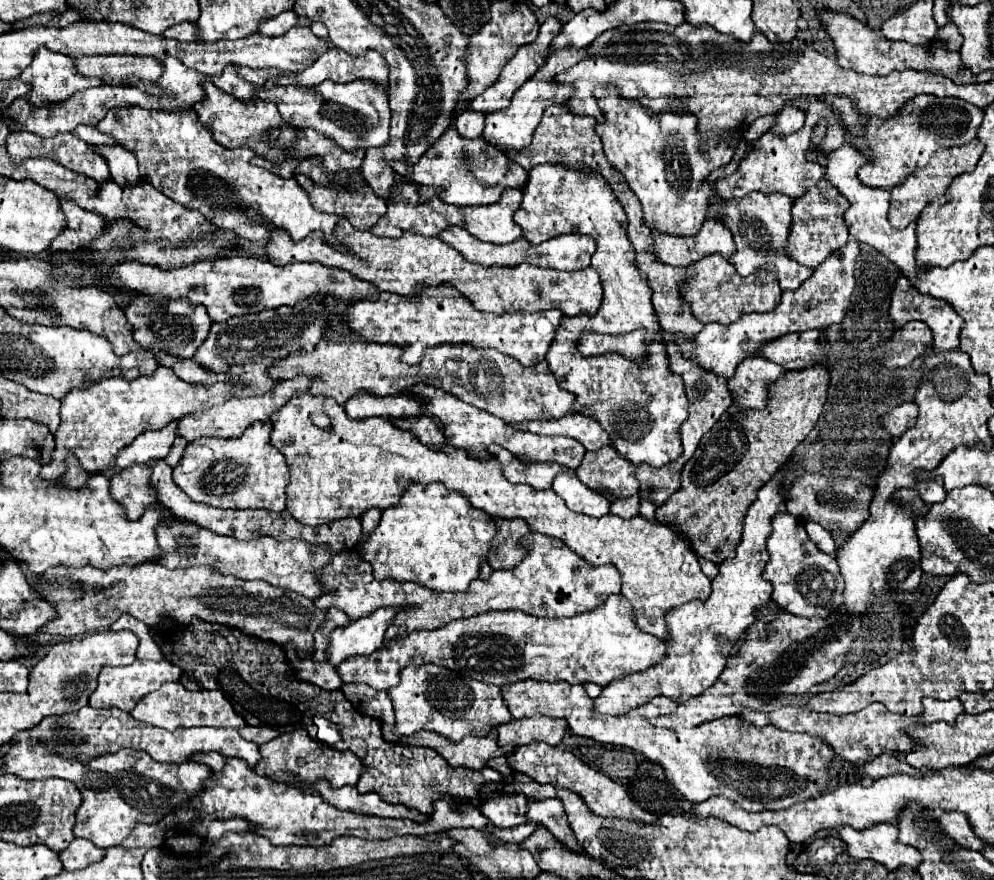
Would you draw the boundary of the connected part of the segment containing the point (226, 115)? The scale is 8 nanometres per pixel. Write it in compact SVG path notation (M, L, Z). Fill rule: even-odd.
M210 79L204 81L204 93L206 93L206 97L202 101L198 101L194 105L194 109L198 111L200 121L212 131L216 143L220 143L226 149L248 147L256 155L262 155L262 157L266 157L266 159L270 159L274 163L282 163L290 155L288 151L280 149L280 145L290 145L296 139L296 133L294 133L294 129L290 129L290 127L284 125L284 121L278 115L278 109L274 107L274 103L266 103L262 99L240 101L240 99L230 97L224 91L220 91ZM272 127L282 127L280 139L278 139L278 145L276 147L270 147L268 145L268 139L266 139L266 131L272 129Z

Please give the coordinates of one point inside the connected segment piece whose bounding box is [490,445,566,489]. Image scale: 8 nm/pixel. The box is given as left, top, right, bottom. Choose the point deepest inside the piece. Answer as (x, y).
(538, 475)

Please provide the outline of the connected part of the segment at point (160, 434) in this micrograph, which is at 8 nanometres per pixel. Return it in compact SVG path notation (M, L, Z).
M170 423L168 427L160 431L146 431L134 439L132 445L124 447L120 455L116 457L116 467L110 471L104 471L104 475L114 475L114 471L126 469L134 463L148 463L150 459L164 459L176 439L174 435L176 423Z

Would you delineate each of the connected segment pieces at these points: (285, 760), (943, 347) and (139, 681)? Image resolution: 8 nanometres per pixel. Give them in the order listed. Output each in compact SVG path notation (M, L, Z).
M298 729L292 733L282 733L266 745L260 745L260 761L254 765L254 771L270 781L282 781L284 775L294 775L302 779L302 783L314 783L318 779L326 779L330 787L338 789L344 785L356 785L362 775L362 761L352 751L338 751L326 743L310 739L306 729Z
M900 275L896 285L894 285L894 293L892 293L892 301L890 301L890 319L894 323L894 329L900 329L904 323L908 321L924 321L926 325L930 325L932 333L934 333L934 347L938 347L938 351L954 351L958 349L960 341L960 329L962 329L962 317L954 311L954 307L950 307L950 303L930 297L930 295L918 295L918 289L904 277Z
M136 659L132 665L126 667L104 667L104 671L98 675L98 689L90 697L92 707L118 707L122 711L132 711L136 703L156 691L166 681L178 681L180 679L180 667L162 661Z

